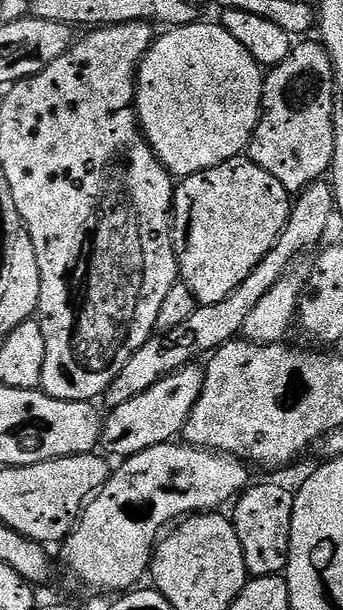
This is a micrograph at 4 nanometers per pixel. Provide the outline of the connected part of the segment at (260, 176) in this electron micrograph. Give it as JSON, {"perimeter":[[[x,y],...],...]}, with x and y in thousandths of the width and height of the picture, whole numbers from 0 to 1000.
{"perimeter":[[[726,257],[671,261],[621,277],[598,277],[571,287],[519,295],[504,334],[504,390],[510,420],[522,430],[525,459],[563,480],[571,498],[606,503],[633,493],[656,493],[679,474],[691,474],[761,434],[761,428],[819,389],[837,359],[848,354],[851,321],[761,270]]]}

